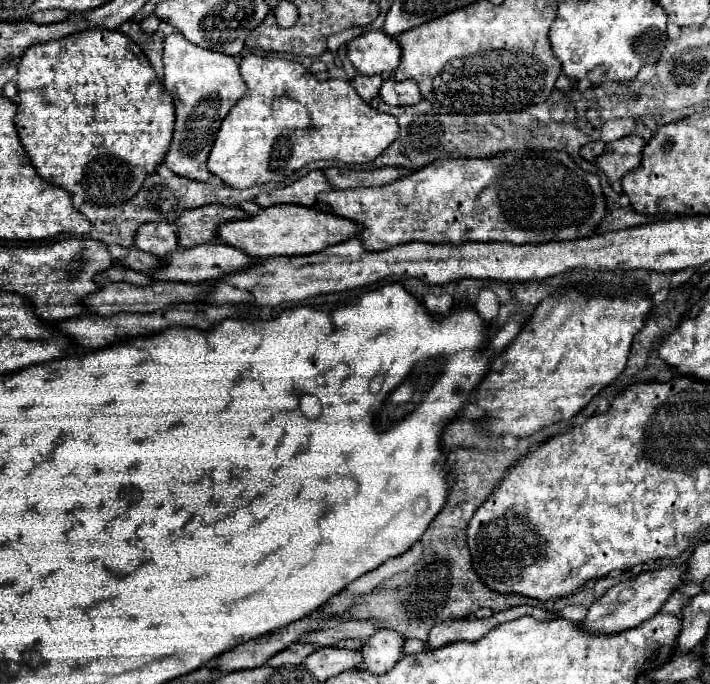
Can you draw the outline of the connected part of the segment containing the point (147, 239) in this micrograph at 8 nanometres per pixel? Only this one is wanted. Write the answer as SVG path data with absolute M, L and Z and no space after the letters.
M144 223L134 237L134 245L158 259L166 259L174 249L178 249L176 231L168 223Z

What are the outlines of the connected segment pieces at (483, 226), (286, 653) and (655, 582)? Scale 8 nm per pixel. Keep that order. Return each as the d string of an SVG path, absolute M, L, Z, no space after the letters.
M522 149L504 151L492 157L440 157L428 167L384 187L330 189L318 195L320 201L332 207L332 213L360 223L364 229L360 239L368 251L384 251L388 247L424 241L424 243L466 243L466 241L508 241L508 243L548 243L572 241L594 235L606 215L606 199L600 177L584 171L566 151Z
M292 643L292 645L286 647L284 651L276 653L276 655L268 661L268 665L270 665L270 667L282 667L282 665L288 665L288 663L300 665L300 663L304 663L304 659L306 659L312 651L316 651L316 649L318 649L318 647L312 647L312 643Z
M666 567L666 569L640 573L632 581L624 581L624 583L610 587L588 609L588 615L580 621L582 629L592 635L610 635L610 633L620 633L624 629L632 629L636 625L640 625L642 621L646 621L658 613L658 609L664 605L668 595L678 587L682 573L684 573L684 567Z

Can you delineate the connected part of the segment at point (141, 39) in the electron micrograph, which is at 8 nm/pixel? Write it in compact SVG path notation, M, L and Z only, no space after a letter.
M130 19L128 23L124 23L124 25L120 25L118 31L124 33L124 35L128 35L128 37L146 53L146 57L150 59L150 63L152 63L156 75L162 77L162 75L164 75L164 65L162 65L162 47L164 47L164 45L162 45L162 39L160 39L158 35L146 35L146 33L138 27L138 23L132 21L132 19Z

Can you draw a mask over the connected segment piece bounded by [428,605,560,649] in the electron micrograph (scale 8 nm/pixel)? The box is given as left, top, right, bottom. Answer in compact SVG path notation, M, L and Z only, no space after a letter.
M520 605L520 607L510 607L506 611L494 613L490 617L484 617L484 619L470 617L470 619L458 619L458 621L442 621L442 623L432 627L428 641L434 649L444 647L444 645L454 643L454 641L478 641L480 637L484 637L490 629L498 627L500 623L512 621L512 619L518 619L524 615L532 615L538 621L552 621L552 619L560 617L558 611L544 611L540 607Z

